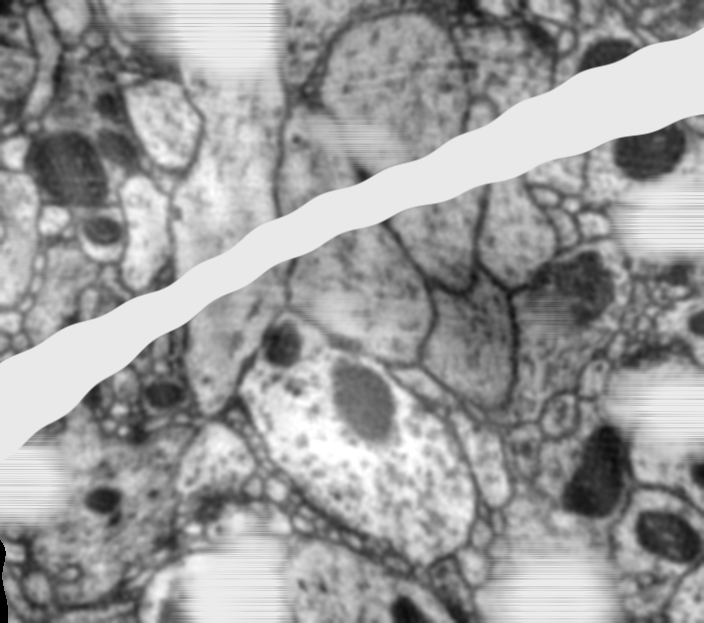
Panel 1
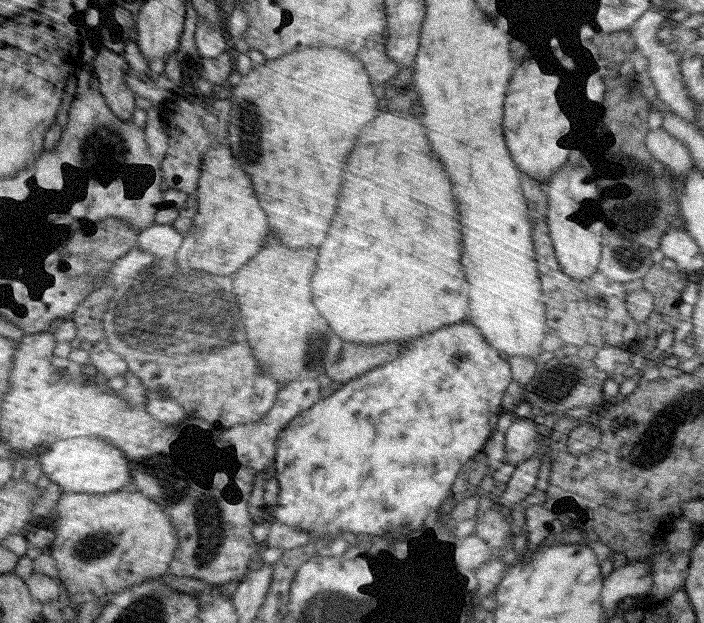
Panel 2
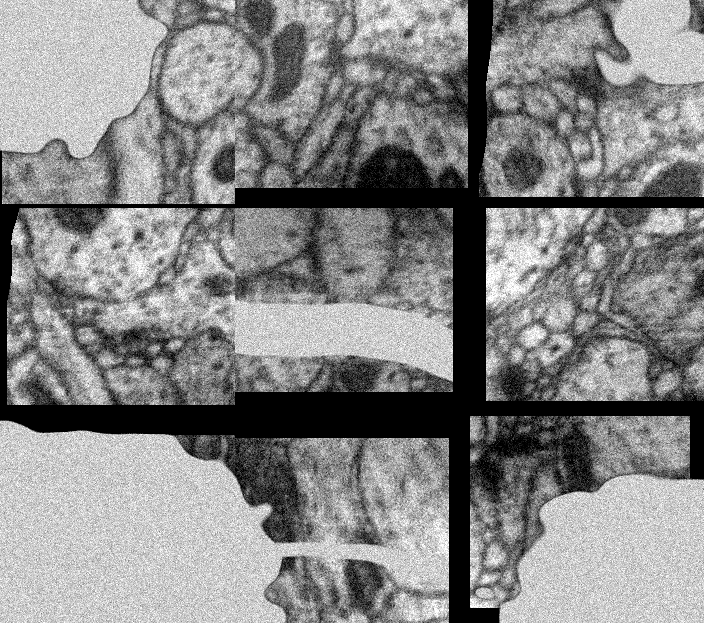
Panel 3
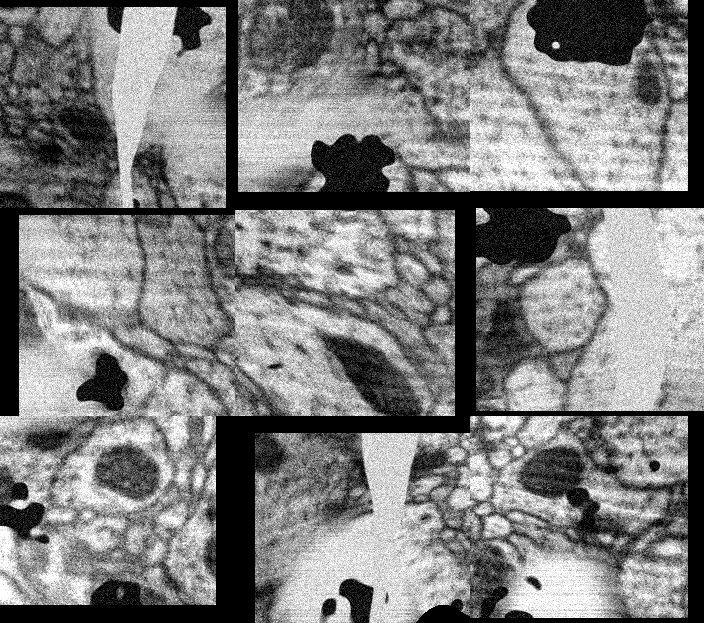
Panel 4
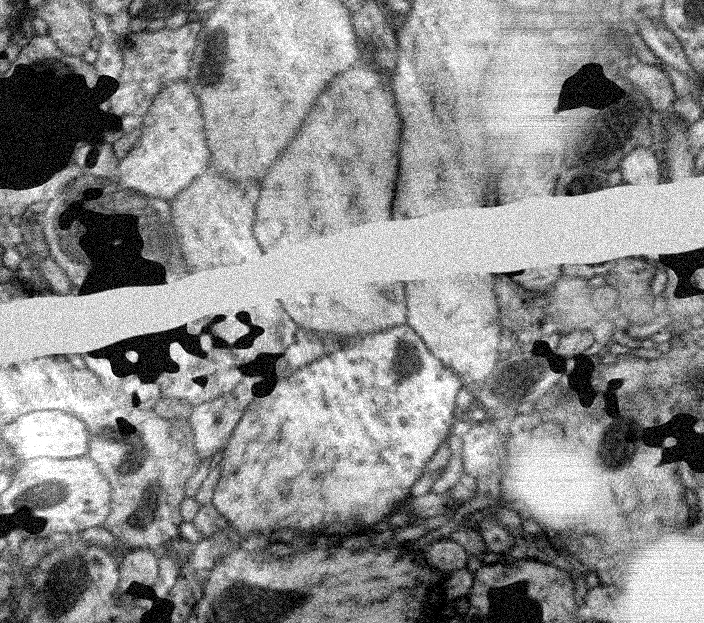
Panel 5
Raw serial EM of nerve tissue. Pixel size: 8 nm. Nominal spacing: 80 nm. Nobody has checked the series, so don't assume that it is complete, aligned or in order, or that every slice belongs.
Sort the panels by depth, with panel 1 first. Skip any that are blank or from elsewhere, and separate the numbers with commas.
1, 4, 5, 2, 3

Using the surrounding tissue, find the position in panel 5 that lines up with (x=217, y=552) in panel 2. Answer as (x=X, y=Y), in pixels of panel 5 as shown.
(x=150, y=517)

